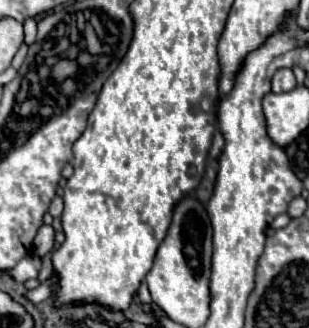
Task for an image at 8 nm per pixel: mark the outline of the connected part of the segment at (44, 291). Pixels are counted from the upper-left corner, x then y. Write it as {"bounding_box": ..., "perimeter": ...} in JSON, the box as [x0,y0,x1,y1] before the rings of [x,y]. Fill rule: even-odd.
{"bounding_box":[25,276,55,304],"perimeter":[[[51,276],[51,280],[45,282],[45,284],[41,284],[39,288],[29,290],[29,292],[25,294],[25,298],[27,298],[29,302],[33,302],[33,304],[39,304],[39,302],[47,300],[47,298],[51,296],[51,284],[53,284],[53,282],[55,282],[55,276]]]}

